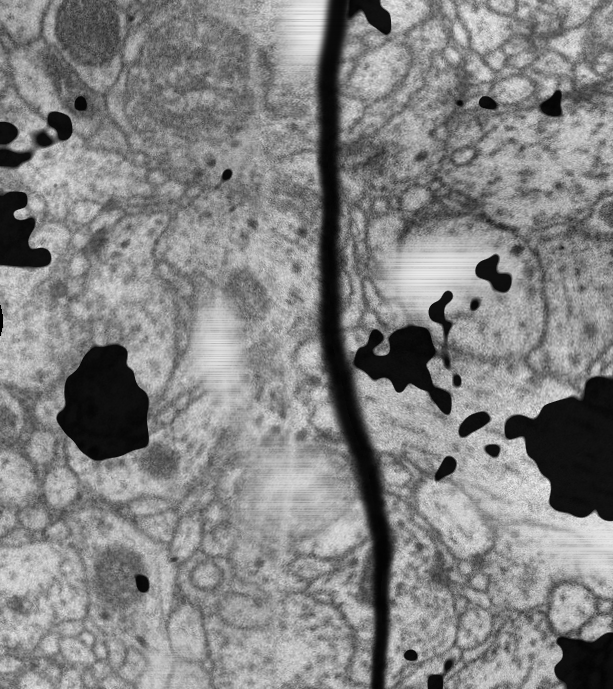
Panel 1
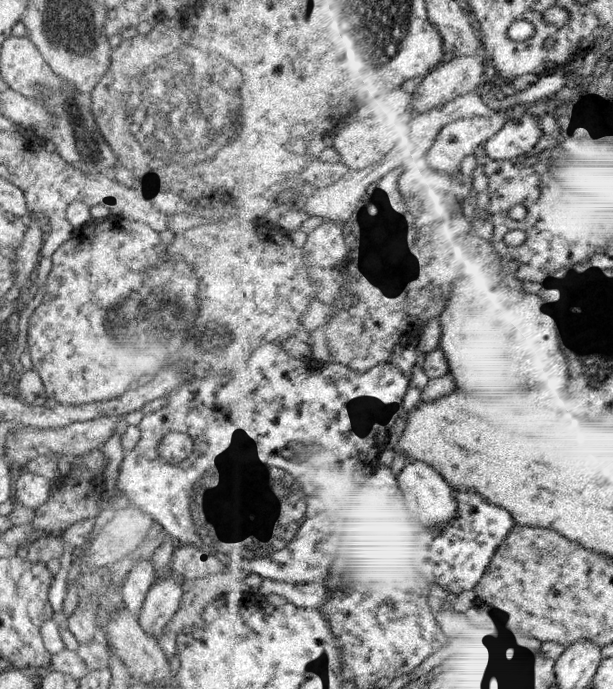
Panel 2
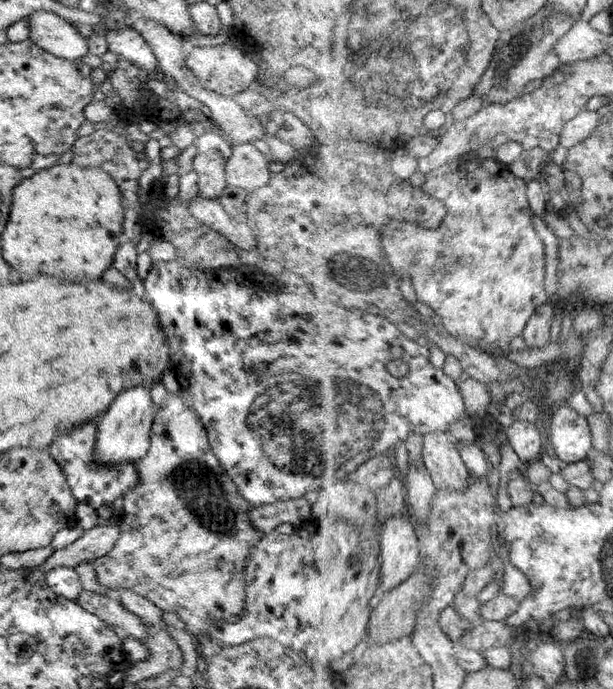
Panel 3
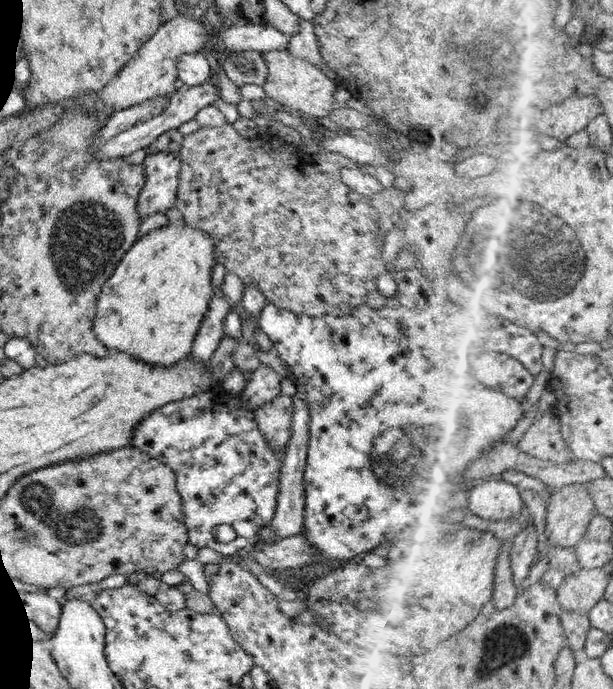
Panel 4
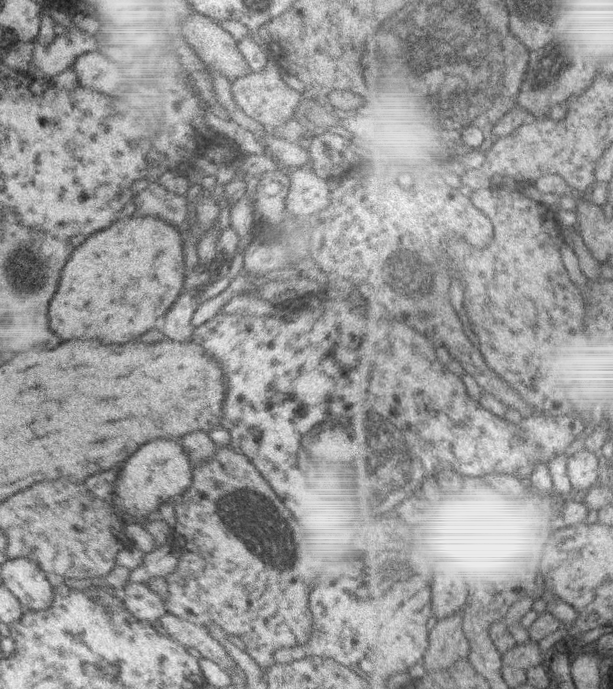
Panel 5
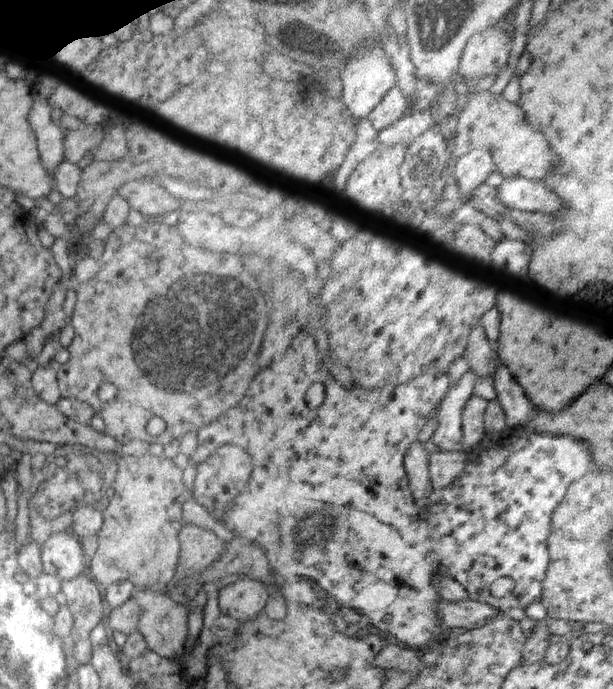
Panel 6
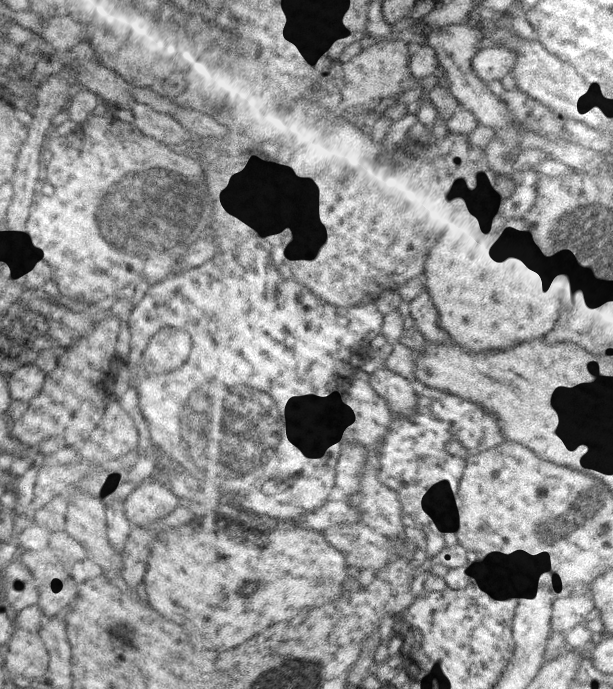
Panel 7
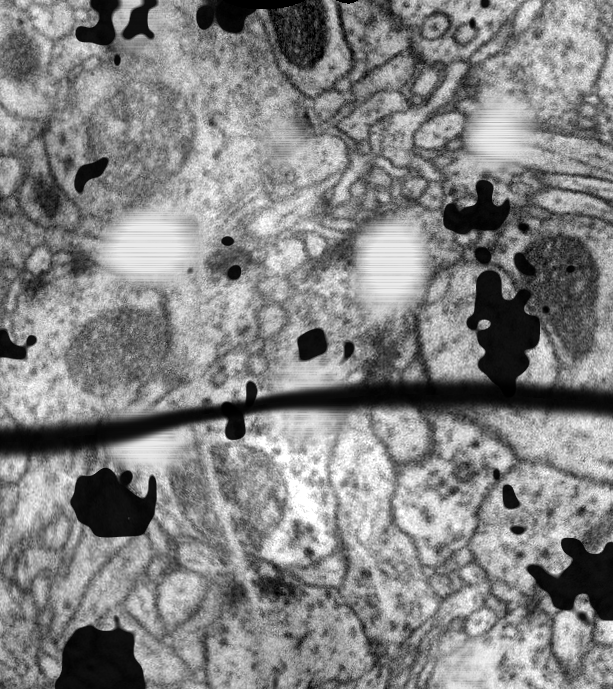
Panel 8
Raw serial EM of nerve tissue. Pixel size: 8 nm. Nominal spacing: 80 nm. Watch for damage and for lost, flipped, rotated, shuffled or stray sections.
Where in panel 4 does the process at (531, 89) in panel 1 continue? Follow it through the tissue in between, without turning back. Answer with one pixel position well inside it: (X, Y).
(191, 69)

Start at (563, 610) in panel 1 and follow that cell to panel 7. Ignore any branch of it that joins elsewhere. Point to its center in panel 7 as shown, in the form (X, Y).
(531, 631)

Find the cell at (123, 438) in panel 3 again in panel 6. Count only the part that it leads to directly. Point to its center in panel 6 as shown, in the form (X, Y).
(448, 435)

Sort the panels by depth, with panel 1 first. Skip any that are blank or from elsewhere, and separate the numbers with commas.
1, 5, 3, 2, 8, 7, 4, 6

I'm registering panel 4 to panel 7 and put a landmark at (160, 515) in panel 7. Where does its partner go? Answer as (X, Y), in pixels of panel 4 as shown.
(487, 519)

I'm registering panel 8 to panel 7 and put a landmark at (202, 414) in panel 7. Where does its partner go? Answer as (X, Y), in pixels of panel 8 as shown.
(199, 481)

